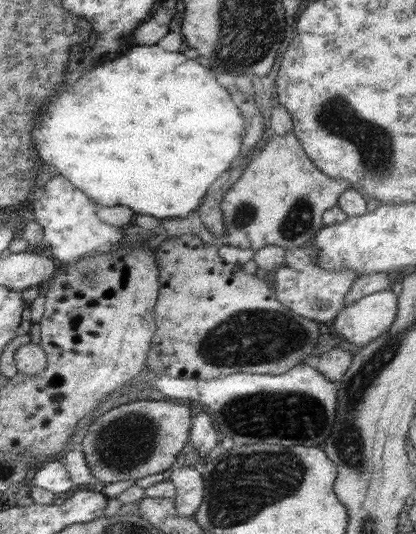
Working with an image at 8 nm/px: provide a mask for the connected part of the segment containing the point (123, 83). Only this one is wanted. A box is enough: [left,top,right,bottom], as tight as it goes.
[33,45,243,220]

